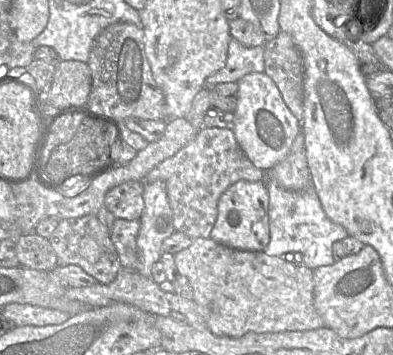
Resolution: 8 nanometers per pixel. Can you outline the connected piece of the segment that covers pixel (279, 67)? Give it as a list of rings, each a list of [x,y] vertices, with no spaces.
[[[281,31],[264,44],[265,73],[277,85],[282,98],[300,123],[304,120],[304,62],[290,34]]]

